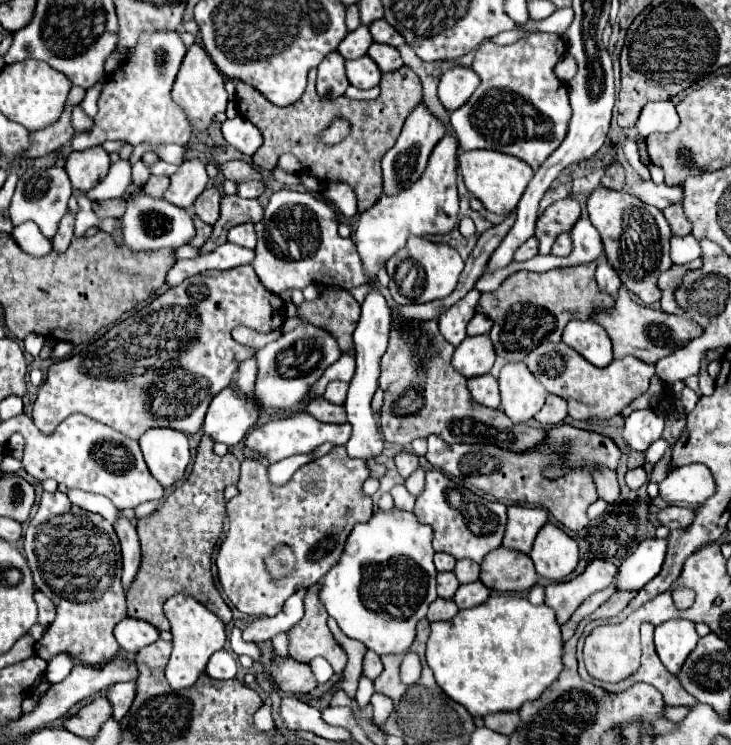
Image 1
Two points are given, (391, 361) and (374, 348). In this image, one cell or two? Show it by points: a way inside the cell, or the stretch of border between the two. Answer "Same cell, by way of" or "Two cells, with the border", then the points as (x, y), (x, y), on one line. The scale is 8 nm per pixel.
Two cells, with the border (379, 388), (379, 377), (381, 373), (380, 362), (382, 356), (386, 353), (388, 347), (389, 333), (391, 330), (392, 310)

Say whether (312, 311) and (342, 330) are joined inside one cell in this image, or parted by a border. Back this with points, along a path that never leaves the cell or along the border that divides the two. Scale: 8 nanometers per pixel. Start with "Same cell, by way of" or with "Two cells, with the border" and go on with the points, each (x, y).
Same cell, by way of (326, 322)

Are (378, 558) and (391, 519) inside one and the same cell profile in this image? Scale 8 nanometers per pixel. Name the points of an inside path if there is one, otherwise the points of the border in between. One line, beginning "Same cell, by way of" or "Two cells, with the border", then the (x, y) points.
Same cell, by way of (394, 542)

